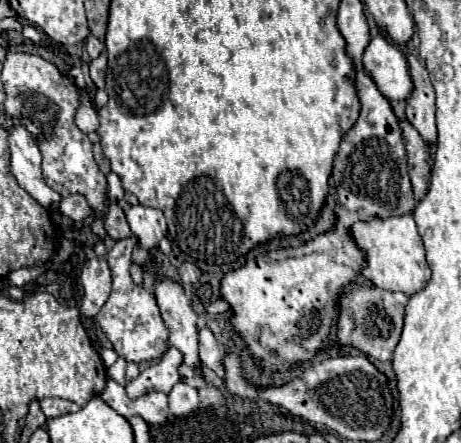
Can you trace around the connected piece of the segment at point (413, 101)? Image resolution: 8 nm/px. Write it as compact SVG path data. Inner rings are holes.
M397 46L409 64L409 74L413 80L413 92L407 98L407 120L417 128L421 138L429 144L435 144L437 128L435 128L435 90L429 80L427 68L421 64L419 56L415 56L407 46Z

